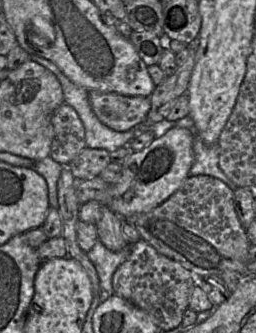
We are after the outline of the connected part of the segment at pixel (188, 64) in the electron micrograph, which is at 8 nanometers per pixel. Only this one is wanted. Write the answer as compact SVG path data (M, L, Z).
M191 46L190 55L184 64L177 66L175 73L167 77L162 84L156 86L150 95L151 108L143 128L150 128L150 126L166 119L176 99L187 93L194 64L195 46Z

